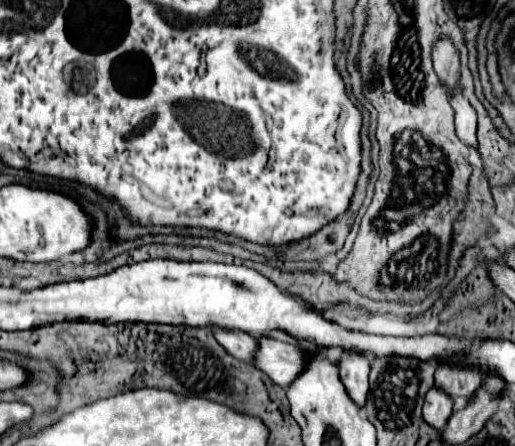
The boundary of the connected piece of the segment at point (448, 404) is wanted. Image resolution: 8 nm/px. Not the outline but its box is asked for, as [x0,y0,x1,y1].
[424,387,454,429]

